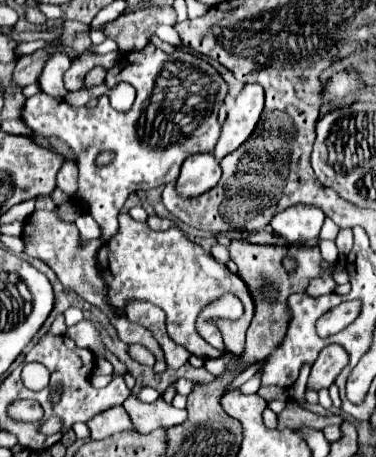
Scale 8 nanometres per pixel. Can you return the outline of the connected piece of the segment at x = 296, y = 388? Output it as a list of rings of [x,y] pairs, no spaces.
[[[305,363],[305,367],[301,369],[301,375],[299,375],[297,381],[294,383],[291,389],[292,397],[300,402],[301,405],[306,403],[305,391],[307,386],[307,381],[309,377],[309,369],[311,369],[311,363]]]

